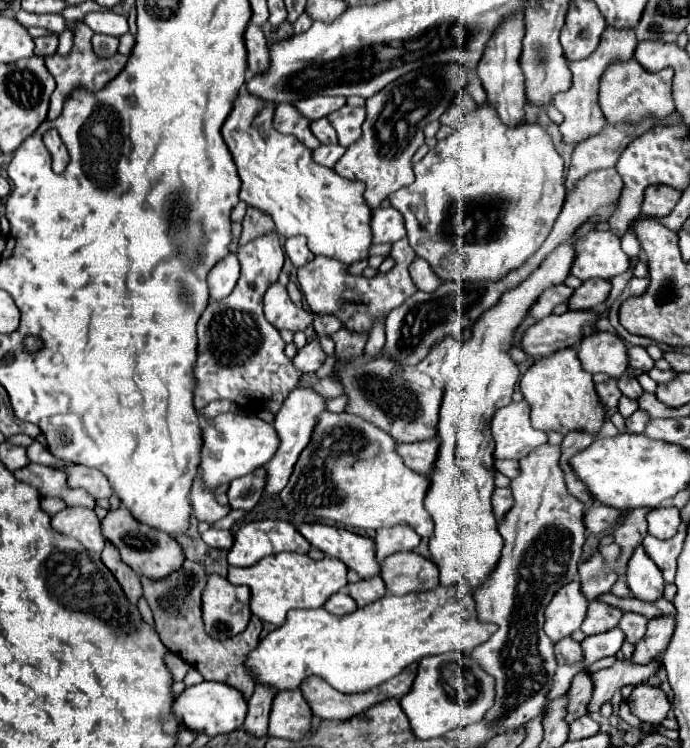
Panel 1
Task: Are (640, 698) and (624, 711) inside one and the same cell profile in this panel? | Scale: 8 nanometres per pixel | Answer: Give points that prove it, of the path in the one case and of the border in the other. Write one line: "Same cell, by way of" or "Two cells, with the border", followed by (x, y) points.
Two cells, with the border (628, 700), (629, 707), (631, 708), (631, 713), (633, 713), (633, 715), (635, 715), (637, 719), (640, 719), (643, 722), (643, 724)

